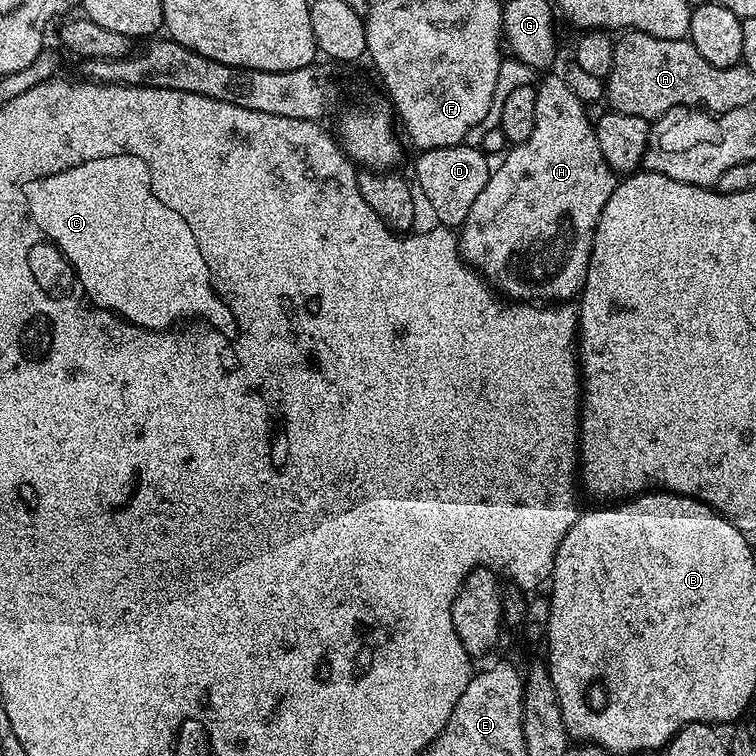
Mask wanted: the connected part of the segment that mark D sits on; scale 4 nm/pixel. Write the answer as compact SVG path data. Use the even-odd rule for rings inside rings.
M472 142L426 148L419 155L416 160L416 180L414 179L419 195L422 200L424 195L425 202L432 207L437 225L453 230L459 229L466 222L478 194L486 190L486 182L492 177L489 157L480 146L475 143L472 145Z

